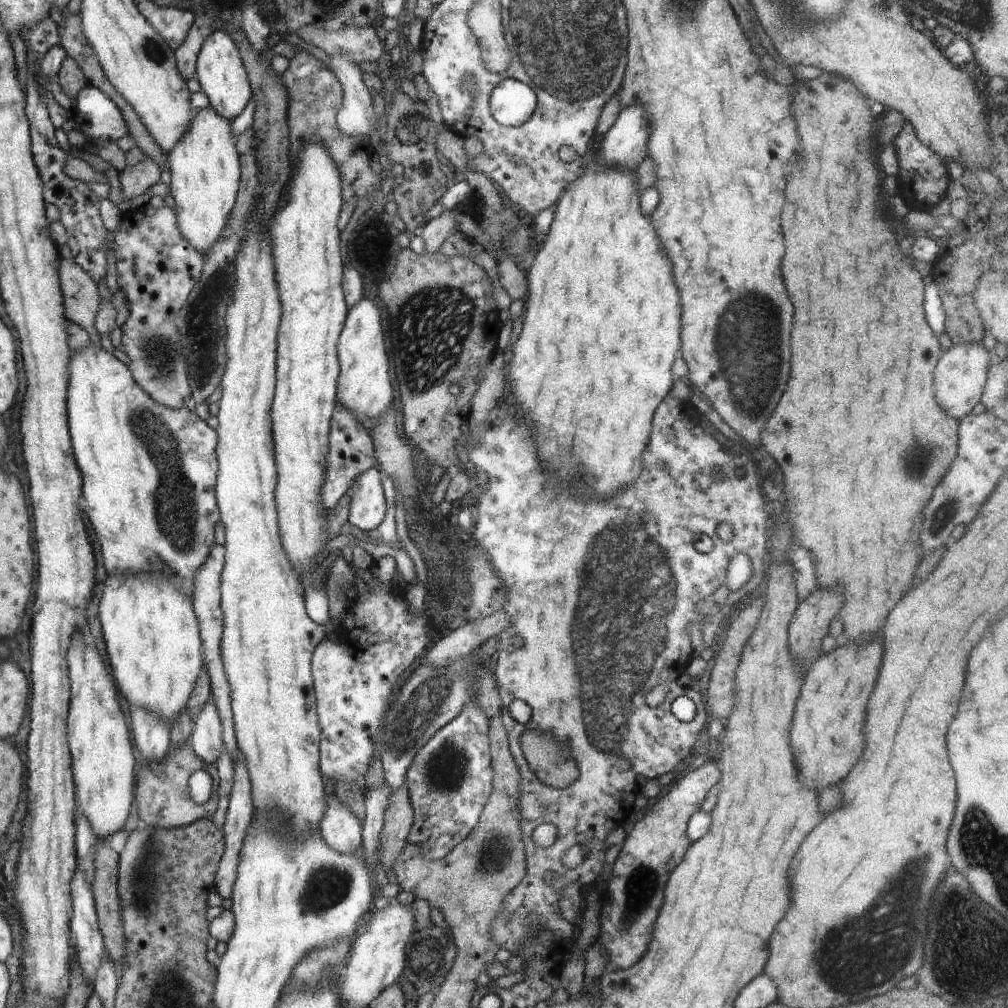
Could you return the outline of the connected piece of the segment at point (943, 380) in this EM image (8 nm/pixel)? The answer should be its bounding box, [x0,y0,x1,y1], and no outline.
[933,341,993,421]

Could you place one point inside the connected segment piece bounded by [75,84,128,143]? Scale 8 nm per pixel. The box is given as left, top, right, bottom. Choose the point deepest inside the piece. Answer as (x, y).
(92, 104)

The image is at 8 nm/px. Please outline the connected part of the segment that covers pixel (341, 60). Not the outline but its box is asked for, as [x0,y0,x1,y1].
[326,53,385,136]

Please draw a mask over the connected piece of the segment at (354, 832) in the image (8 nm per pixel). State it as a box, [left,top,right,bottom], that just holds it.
[319,793,363,853]

